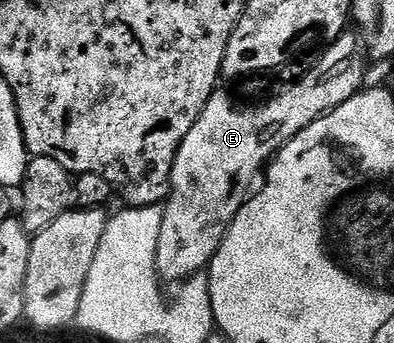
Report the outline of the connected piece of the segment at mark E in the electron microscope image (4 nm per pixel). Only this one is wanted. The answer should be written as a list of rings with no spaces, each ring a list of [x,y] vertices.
[[[357,31],[343,32],[341,38],[333,41],[323,52],[326,53],[319,58],[318,65],[299,84],[284,89],[279,96],[274,96],[263,104],[241,108],[228,93],[222,92],[223,90],[214,91],[212,98],[208,98],[200,118],[196,118],[192,130],[184,134],[184,142],[180,142],[180,150],[176,150],[172,166],[170,194],[166,197],[162,208],[156,254],[158,274],[163,281],[185,282],[190,277],[199,275],[218,253],[231,222],[236,218],[238,211],[246,205],[252,189],[259,183],[260,177],[265,173],[270,161],[277,156],[278,151],[289,140],[296,138],[300,130],[312,126],[312,122],[316,122],[321,116],[327,116],[329,112],[336,110],[336,106],[348,102],[348,98],[363,91],[362,79],[366,76],[368,53],[364,47],[363,37]]]

